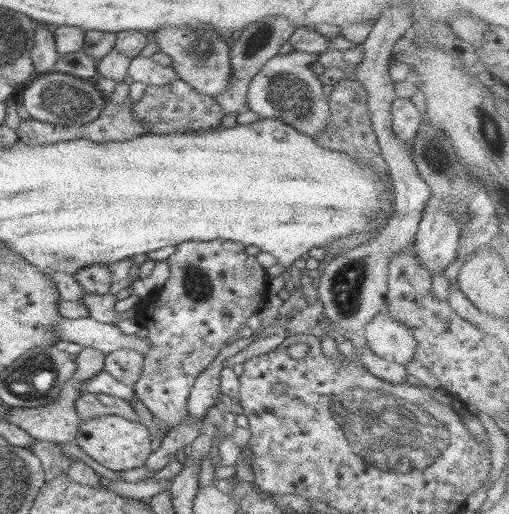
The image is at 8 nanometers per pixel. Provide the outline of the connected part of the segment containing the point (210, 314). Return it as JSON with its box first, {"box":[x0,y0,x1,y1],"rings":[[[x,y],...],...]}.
{"box":[133,239,269,431],"rings":[[[215,239],[213,241],[183,241],[183,243],[177,245],[173,255],[169,256],[166,260],[170,267],[170,275],[163,287],[157,289],[159,291],[159,301],[155,301],[153,315],[151,315],[152,321],[149,321],[146,327],[148,335],[145,338],[150,343],[150,352],[144,357],[141,377],[134,383],[133,388],[136,392],[136,397],[143,402],[143,405],[155,417],[158,417],[166,425],[168,431],[177,427],[181,421],[190,415],[187,411],[187,398],[190,396],[190,391],[196,377],[219,355],[219,351],[223,347],[228,343],[240,339],[239,331],[243,329],[243,326],[247,326],[250,317],[256,315],[259,303],[269,294],[269,275],[266,273],[264,267],[259,265],[255,256],[247,255],[245,249],[246,247],[239,243],[223,239]]]}

